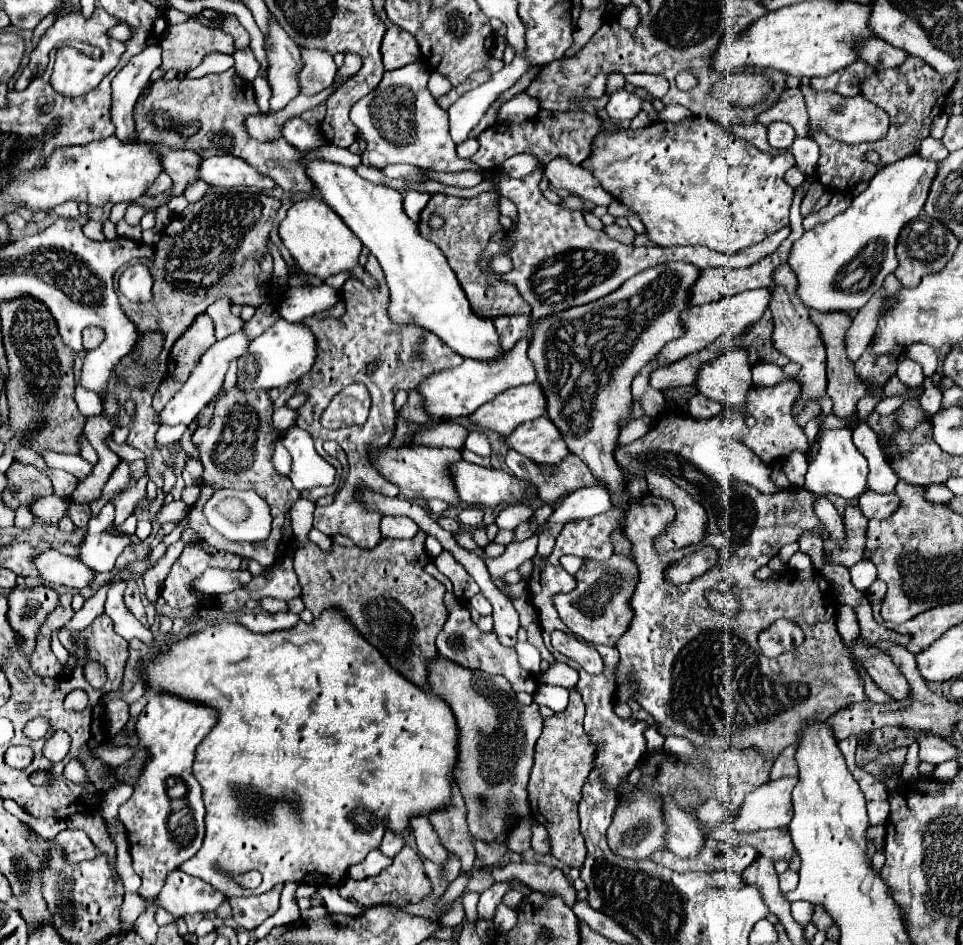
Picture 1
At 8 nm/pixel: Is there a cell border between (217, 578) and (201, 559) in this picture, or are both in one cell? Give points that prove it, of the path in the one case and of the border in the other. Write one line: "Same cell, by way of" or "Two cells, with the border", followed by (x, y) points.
Two cells, with the border (209, 597), (208, 594), (198, 592), (192, 586), (193, 581), (201, 577), (207, 569), (237, 570), (243, 566)

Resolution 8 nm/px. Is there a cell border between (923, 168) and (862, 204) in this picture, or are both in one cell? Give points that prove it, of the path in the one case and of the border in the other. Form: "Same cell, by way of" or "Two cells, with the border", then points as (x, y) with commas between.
Same cell, by way of (862, 203)

